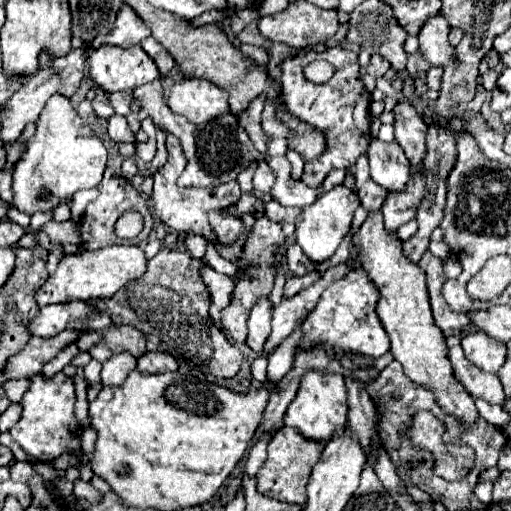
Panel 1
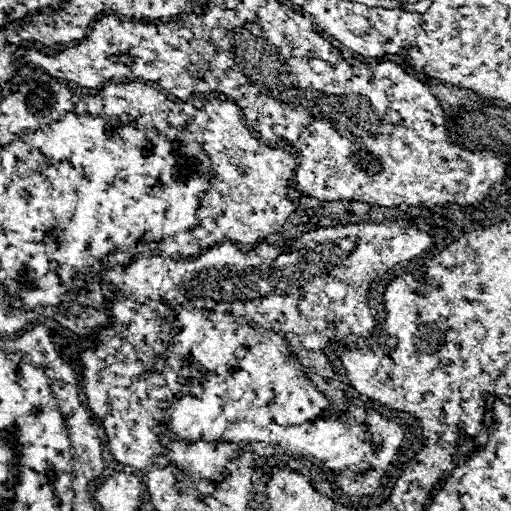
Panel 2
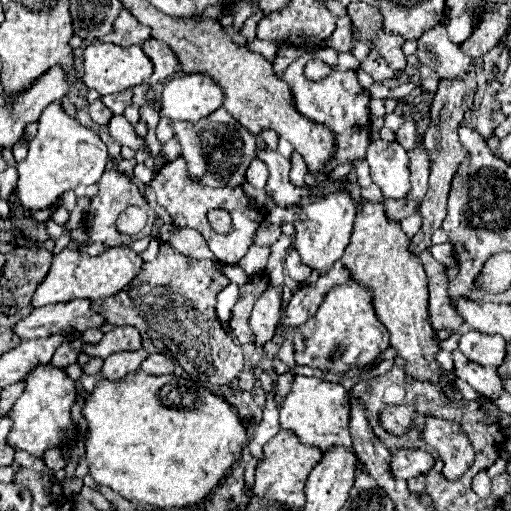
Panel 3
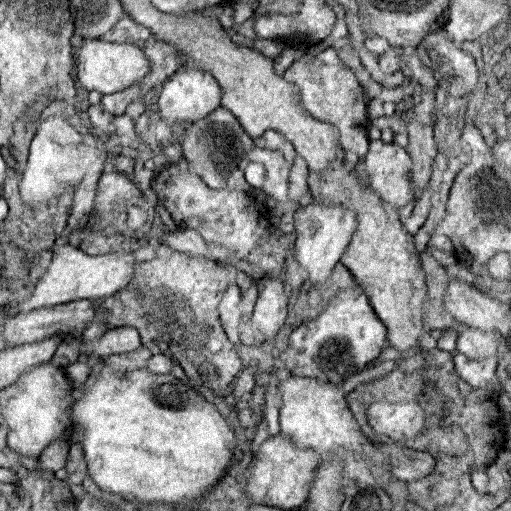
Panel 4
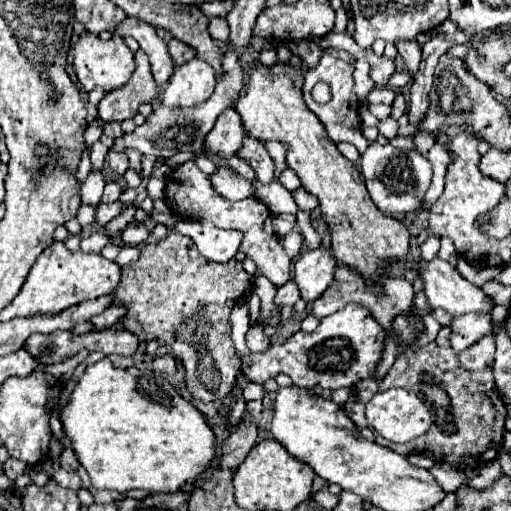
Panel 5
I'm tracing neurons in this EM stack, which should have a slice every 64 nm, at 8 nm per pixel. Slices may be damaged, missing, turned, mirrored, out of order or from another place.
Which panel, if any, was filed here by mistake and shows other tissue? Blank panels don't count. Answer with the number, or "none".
2

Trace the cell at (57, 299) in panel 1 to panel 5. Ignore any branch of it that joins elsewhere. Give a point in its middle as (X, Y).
(59, 279)

